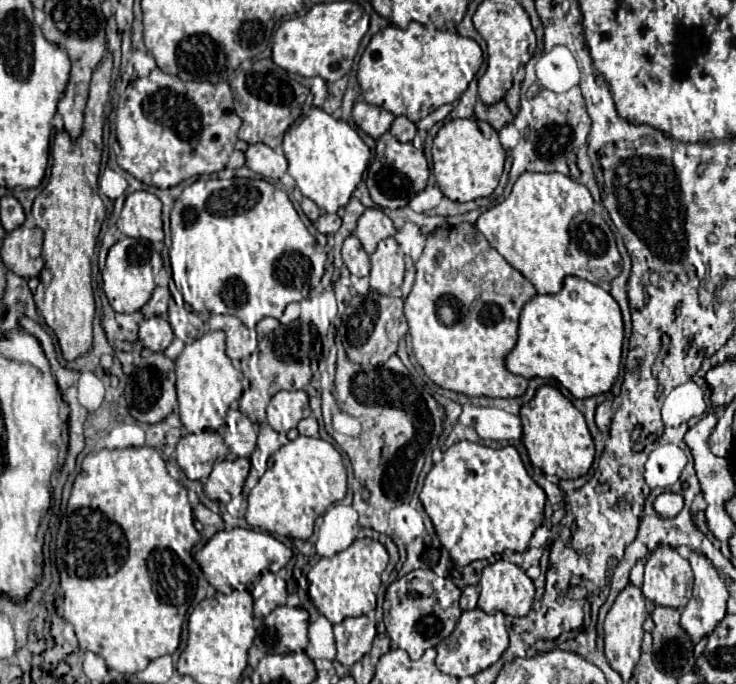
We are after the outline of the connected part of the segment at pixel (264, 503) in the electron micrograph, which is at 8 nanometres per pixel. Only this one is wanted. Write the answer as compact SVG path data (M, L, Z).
M298 436L284 444L248 496L246 522L270 534L308 540L316 518L346 496L346 466L340 452L322 438Z

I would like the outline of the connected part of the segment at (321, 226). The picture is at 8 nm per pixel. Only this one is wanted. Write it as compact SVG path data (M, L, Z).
M322 214L316 222L314 222L314 226L316 226L316 230L318 232L322 232L322 234L334 234L338 228L340 228L340 216L338 214Z

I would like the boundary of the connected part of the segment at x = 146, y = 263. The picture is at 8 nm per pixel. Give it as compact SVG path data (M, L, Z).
M124 238L116 242L106 258L106 266L102 272L104 278L104 292L110 300L110 306L120 314L132 314L138 312L152 296L152 290L156 288L154 282L154 250L148 240L138 238Z

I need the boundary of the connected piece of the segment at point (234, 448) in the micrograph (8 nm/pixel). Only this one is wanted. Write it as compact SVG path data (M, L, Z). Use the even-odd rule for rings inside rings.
M230 409L225 418L224 440L228 444L226 459L249 458L256 448L257 431L249 418L239 410Z

